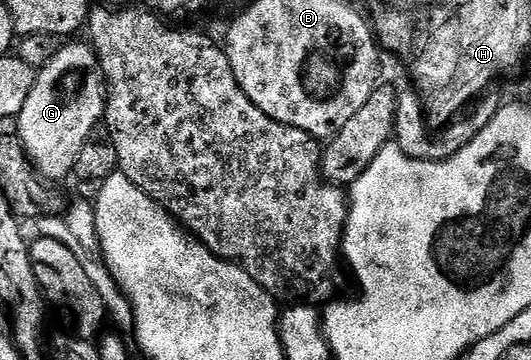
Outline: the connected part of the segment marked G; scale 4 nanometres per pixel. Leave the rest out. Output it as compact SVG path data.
M78 41L59 46L56 56L52 57L48 65L37 70L32 92L24 103L24 109L16 117L16 134L24 145L25 152L42 178L52 183L60 182L58 180L73 172L83 145L95 132L97 123L99 126L100 120L105 116L105 79L98 57L87 42L74 42Z

